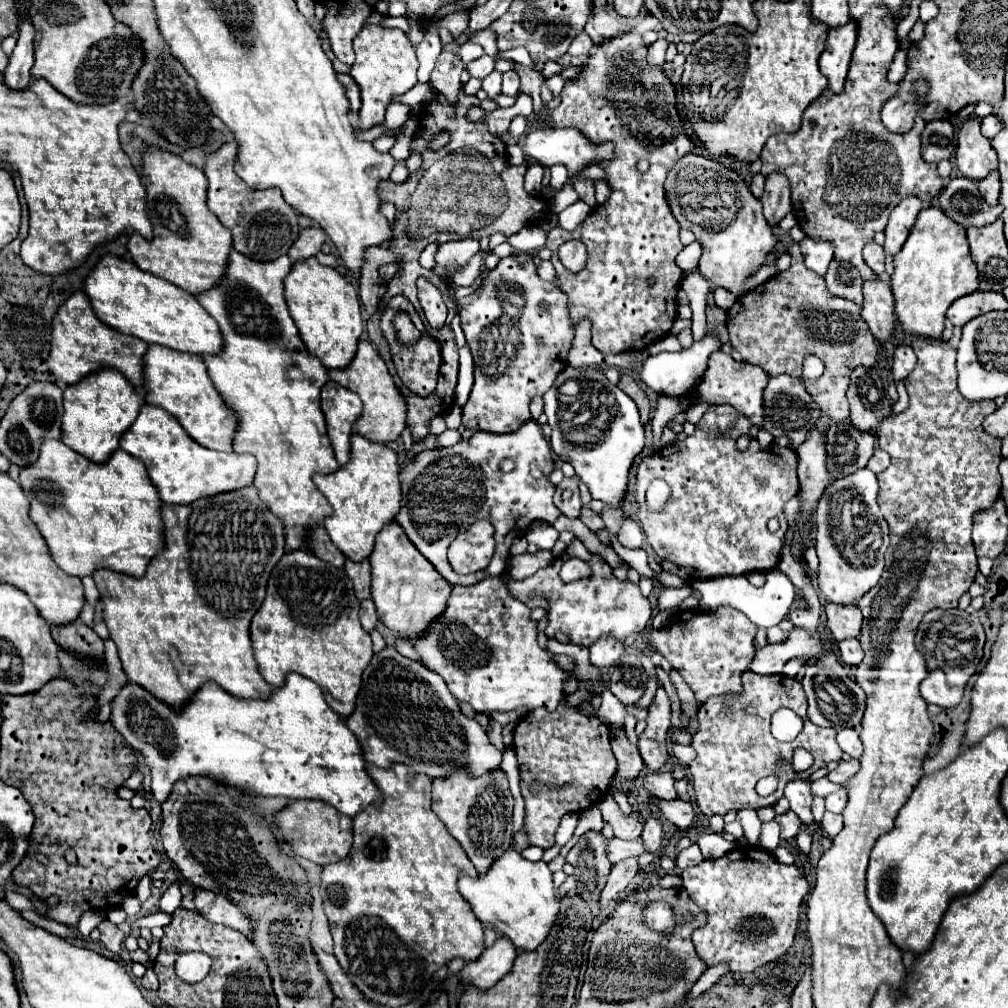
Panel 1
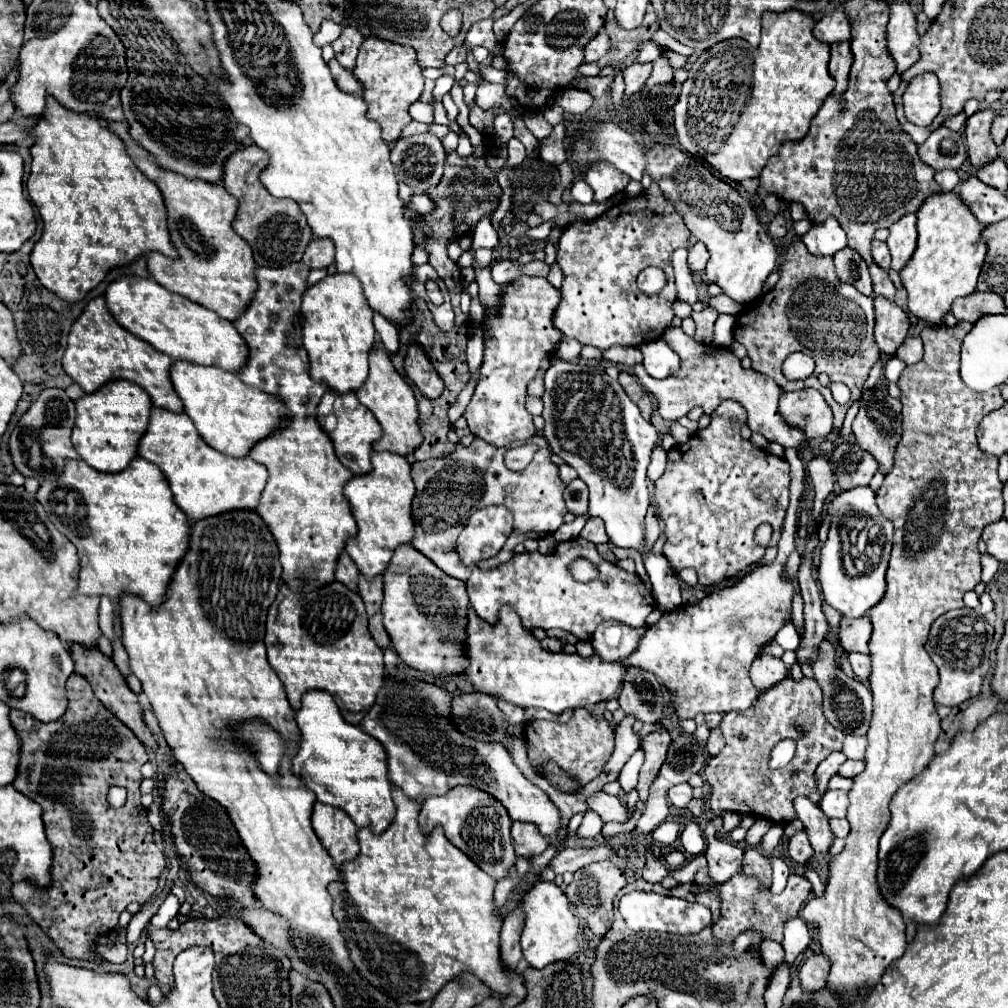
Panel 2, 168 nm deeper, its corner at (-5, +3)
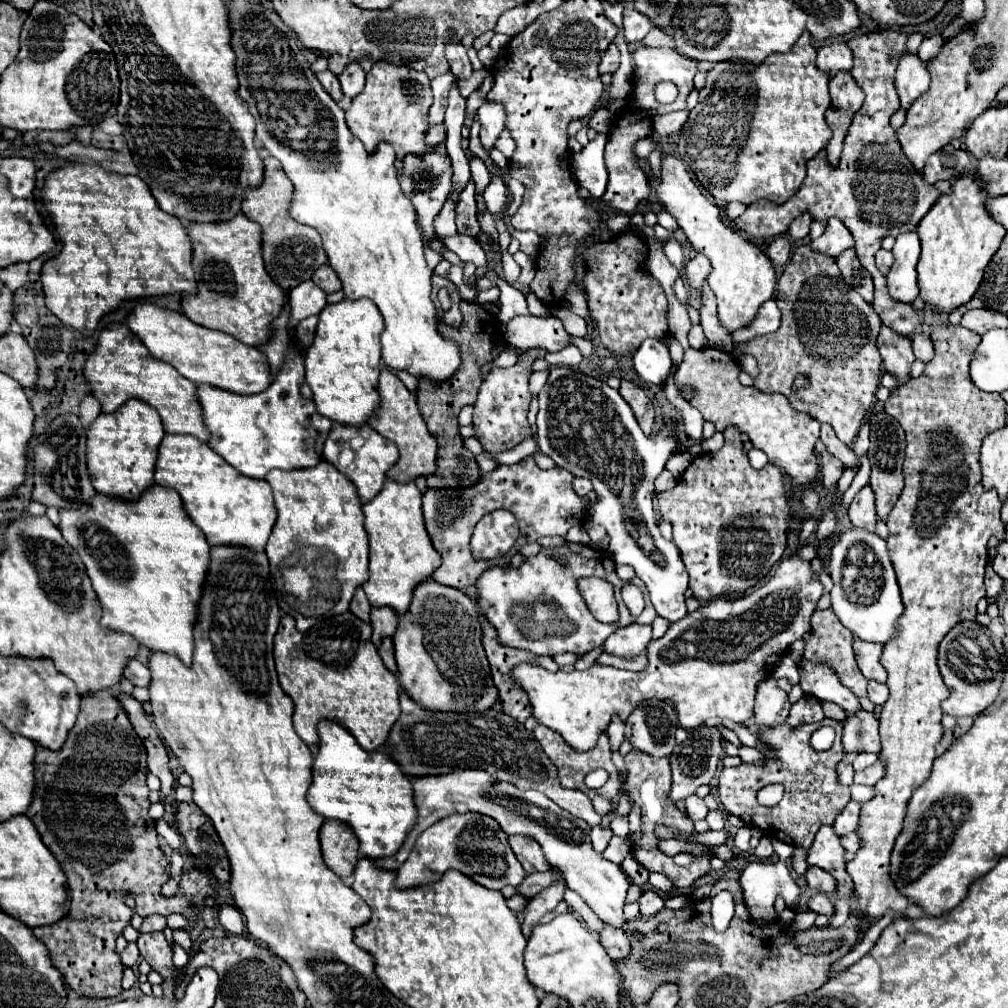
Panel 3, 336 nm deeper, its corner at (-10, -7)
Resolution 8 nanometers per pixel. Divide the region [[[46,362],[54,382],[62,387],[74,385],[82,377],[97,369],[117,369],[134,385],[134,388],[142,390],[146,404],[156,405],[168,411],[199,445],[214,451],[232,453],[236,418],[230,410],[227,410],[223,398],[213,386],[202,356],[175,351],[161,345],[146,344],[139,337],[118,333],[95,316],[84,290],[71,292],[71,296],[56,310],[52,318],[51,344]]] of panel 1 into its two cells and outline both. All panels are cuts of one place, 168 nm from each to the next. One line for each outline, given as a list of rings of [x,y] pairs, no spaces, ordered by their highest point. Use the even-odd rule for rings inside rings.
[[[84,290],[71,292],[71,296],[60,305],[52,318],[51,344],[47,366],[56,384],[66,387],[74,385],[82,377],[97,369],[117,369],[137,390],[143,390],[143,358],[148,344],[134,337],[118,333],[95,316]]]
[[[148,344],[143,358],[142,374],[142,393],[146,404],[168,411],[199,445],[214,451],[232,453],[236,418],[227,410],[223,398],[213,386],[201,355]]]

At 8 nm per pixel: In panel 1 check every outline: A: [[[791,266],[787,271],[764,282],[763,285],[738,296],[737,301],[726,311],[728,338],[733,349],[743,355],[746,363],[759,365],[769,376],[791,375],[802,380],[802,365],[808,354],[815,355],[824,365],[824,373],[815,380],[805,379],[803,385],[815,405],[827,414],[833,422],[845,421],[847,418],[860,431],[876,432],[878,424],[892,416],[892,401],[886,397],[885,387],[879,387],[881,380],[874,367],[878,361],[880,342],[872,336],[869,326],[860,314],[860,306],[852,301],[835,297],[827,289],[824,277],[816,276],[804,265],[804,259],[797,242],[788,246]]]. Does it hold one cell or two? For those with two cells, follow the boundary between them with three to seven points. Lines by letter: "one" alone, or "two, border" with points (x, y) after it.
A: two, border (874, 367), (859, 364), (851, 371), (845, 392), (849, 408), (848, 418)

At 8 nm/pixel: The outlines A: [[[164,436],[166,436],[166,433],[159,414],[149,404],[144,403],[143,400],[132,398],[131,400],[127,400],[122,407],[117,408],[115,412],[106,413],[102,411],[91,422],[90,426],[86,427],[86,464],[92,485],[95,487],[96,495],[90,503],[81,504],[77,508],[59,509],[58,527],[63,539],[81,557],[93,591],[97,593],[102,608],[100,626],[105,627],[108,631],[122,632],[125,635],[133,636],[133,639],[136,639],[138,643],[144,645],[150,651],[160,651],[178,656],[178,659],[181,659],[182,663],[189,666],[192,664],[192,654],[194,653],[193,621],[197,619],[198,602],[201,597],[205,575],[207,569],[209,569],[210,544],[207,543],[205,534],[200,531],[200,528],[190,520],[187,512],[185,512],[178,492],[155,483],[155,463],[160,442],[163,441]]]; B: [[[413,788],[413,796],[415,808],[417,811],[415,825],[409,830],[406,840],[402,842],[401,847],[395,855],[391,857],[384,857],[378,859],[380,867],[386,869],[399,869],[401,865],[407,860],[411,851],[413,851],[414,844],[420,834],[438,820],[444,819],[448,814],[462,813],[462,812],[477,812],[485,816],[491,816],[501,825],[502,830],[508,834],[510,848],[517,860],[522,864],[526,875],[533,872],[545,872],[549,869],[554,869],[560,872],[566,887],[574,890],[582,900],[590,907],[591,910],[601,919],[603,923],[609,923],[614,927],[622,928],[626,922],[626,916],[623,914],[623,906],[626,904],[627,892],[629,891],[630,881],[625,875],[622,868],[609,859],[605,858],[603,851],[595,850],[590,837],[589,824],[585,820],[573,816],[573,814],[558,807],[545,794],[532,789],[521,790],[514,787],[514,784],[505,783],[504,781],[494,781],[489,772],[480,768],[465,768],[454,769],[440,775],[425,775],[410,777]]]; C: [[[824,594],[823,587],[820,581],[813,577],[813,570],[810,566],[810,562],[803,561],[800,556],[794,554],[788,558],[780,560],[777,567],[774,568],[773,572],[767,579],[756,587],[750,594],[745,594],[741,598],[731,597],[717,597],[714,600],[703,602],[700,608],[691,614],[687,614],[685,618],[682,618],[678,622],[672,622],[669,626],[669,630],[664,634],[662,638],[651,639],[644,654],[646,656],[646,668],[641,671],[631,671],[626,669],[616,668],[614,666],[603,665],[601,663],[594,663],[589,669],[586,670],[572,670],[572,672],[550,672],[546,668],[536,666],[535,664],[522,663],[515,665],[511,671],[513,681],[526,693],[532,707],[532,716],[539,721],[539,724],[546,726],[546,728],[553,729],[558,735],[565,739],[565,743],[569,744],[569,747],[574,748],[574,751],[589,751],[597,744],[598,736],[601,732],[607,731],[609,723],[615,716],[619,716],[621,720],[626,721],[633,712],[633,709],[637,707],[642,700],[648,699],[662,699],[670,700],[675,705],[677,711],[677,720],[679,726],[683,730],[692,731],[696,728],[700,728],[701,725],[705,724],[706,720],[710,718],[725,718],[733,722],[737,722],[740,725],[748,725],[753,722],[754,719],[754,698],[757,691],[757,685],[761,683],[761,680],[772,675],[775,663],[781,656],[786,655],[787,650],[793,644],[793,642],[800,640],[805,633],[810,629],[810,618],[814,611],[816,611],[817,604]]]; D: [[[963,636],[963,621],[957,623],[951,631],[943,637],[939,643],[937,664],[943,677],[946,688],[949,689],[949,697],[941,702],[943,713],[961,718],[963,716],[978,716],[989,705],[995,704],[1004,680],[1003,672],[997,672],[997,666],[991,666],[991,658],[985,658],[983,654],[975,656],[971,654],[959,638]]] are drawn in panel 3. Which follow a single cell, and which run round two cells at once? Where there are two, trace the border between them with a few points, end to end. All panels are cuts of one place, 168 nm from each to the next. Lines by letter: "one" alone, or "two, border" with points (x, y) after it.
A: two, border (154, 483), (132, 499), (96, 493)
B: two, border (508, 835), (519, 834), (531, 837), (537, 843), (541, 854), (552, 868)
C: one
D: one

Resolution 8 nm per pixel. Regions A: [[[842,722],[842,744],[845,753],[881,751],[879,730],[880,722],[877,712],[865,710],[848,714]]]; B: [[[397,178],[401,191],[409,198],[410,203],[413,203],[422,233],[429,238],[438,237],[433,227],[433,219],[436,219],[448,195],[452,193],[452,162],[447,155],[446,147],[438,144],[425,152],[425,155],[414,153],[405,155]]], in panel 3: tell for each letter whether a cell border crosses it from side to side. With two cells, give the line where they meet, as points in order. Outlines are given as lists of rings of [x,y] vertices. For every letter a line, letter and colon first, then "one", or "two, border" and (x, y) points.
A: one
B: one

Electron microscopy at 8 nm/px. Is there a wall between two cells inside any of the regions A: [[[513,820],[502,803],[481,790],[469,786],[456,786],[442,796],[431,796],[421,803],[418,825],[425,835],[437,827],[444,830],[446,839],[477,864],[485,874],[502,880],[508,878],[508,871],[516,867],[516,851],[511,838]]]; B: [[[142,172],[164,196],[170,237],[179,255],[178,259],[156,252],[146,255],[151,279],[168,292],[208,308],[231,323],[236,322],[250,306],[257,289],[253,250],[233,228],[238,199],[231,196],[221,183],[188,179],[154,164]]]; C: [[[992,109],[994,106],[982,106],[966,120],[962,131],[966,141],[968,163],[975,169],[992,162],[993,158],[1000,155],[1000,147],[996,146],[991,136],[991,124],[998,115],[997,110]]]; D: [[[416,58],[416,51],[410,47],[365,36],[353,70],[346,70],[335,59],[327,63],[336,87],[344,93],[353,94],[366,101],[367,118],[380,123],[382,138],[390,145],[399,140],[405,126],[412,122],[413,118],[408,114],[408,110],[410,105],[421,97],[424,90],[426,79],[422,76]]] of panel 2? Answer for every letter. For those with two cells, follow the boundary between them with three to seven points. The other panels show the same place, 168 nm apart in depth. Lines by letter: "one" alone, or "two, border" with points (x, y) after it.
A: one
B: one
C: one
D: two, border (351, 70), (351, 73), (360, 84), (361, 96)

